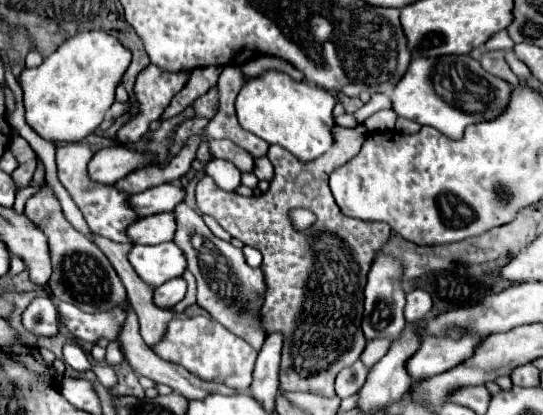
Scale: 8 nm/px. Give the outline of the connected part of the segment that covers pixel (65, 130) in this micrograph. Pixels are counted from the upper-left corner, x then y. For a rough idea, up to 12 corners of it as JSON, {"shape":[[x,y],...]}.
{"shape":[[104,30],[22,72],[26,122],[80,142],[114,104],[132,52]]}

